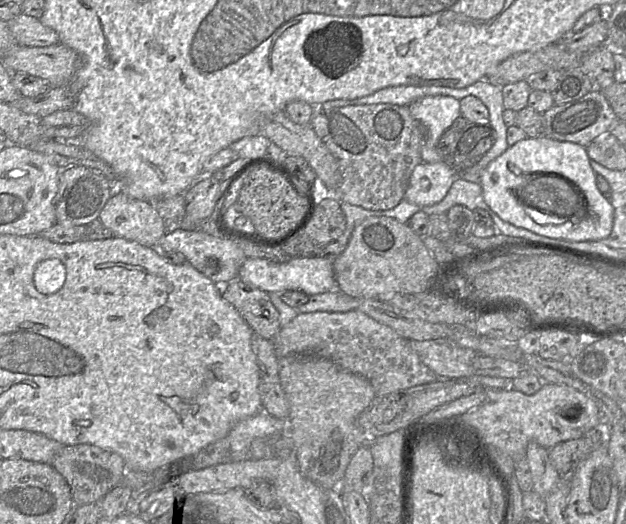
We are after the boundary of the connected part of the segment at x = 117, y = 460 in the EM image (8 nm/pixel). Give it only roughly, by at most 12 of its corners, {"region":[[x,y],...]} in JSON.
{"region":[[64,446],[50,465],[74,506],[100,501],[122,482],[118,453]]}

